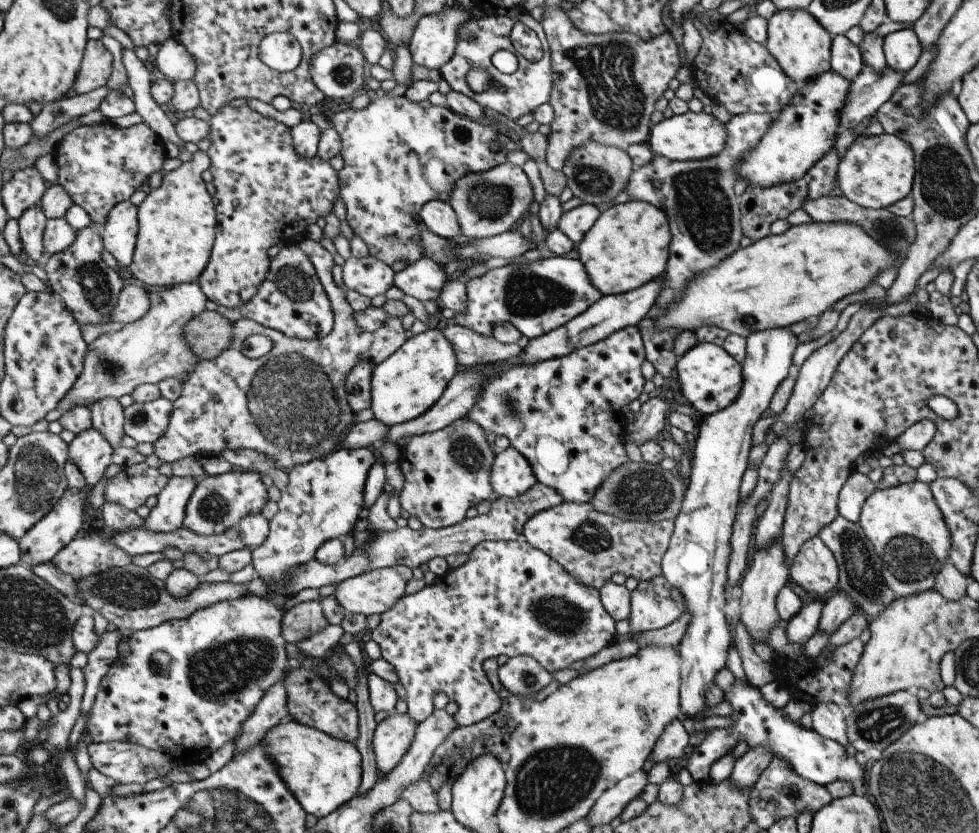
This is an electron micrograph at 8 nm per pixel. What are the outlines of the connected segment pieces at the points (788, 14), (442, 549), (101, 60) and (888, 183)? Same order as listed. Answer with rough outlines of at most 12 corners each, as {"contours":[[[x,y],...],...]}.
{"contours":[[[775,11],[763,46],[799,85],[830,70],[831,36]],[[539,482],[442,529],[381,531],[335,566],[316,558],[268,592],[294,596],[363,573],[516,541],[535,513],[563,502]],[[88,39],[74,89],[81,94],[104,87],[113,54],[101,40]],[[857,135],[840,158],[836,187],[866,209],[909,197],[911,145]]]}

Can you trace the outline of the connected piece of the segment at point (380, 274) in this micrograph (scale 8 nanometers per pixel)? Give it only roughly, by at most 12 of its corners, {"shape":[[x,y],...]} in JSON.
{"shape":[[371,254],[351,256],[346,288],[370,299],[389,292],[395,270]]}

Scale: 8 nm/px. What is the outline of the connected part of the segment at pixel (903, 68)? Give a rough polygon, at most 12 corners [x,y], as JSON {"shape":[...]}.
{"shape":[[910,28],[882,38],[886,65],[906,73],[917,62],[919,41]]}

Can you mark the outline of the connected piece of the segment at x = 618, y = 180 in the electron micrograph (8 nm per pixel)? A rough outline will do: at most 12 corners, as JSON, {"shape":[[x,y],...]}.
{"shape":[[586,141],[561,172],[572,196],[598,207],[624,190],[626,152]]}

